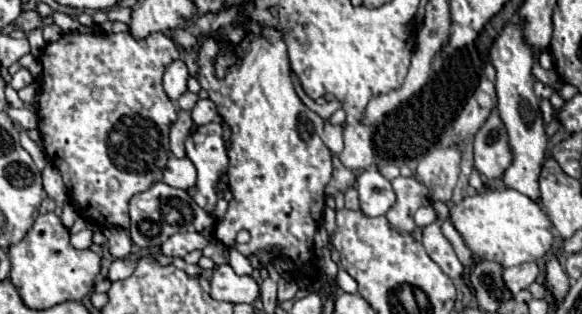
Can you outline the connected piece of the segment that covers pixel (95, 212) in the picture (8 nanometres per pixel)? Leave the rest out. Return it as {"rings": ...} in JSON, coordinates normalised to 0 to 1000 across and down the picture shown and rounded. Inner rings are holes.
{"rings":[[[170,102],[170,108],[108,108],[98,134],[84,134],[70,172],[70,210],[74,210],[74,274],[70,274],[70,299],[67,299],[67,350],[64,350],[64,376],[67,376],[67,414],[74,427],[74,471],[77,490],[84,503],[84,516],[91,516],[98,529],[98,541],[108,561],[108,580],[119,605],[119,637],[125,650],[125,662],[136,675],[136,688],[143,688],[153,707],[174,713],[180,726],[222,726],[222,637],[253,605],[259,586],[273,580],[280,567],[287,510],[294,497],[290,478],[290,414],[294,395],[304,382],[304,338],[290,318],[290,306],[280,293],[277,274],[277,248],[287,223],[287,210],[301,191],[308,191],[308,159],[297,140],[294,121],[287,121],[277,102],[256,108],[246,127],[232,127],[222,102],[204,102],[204,108],[184,108],[184,102]]]}

